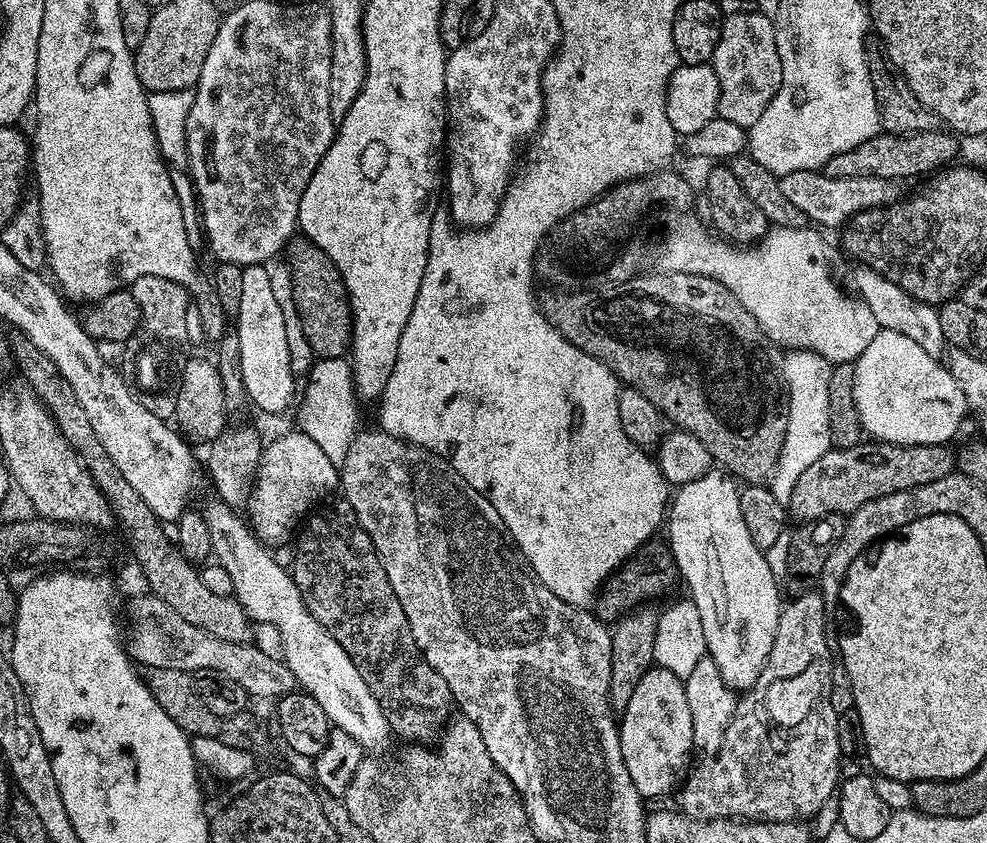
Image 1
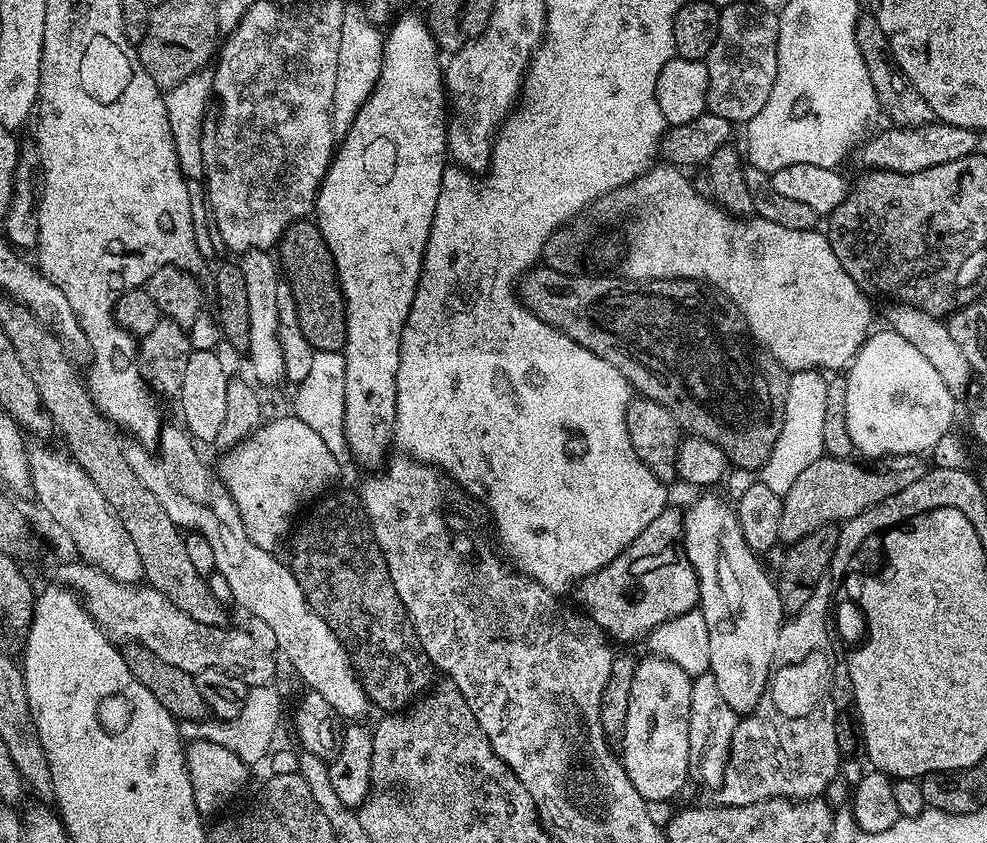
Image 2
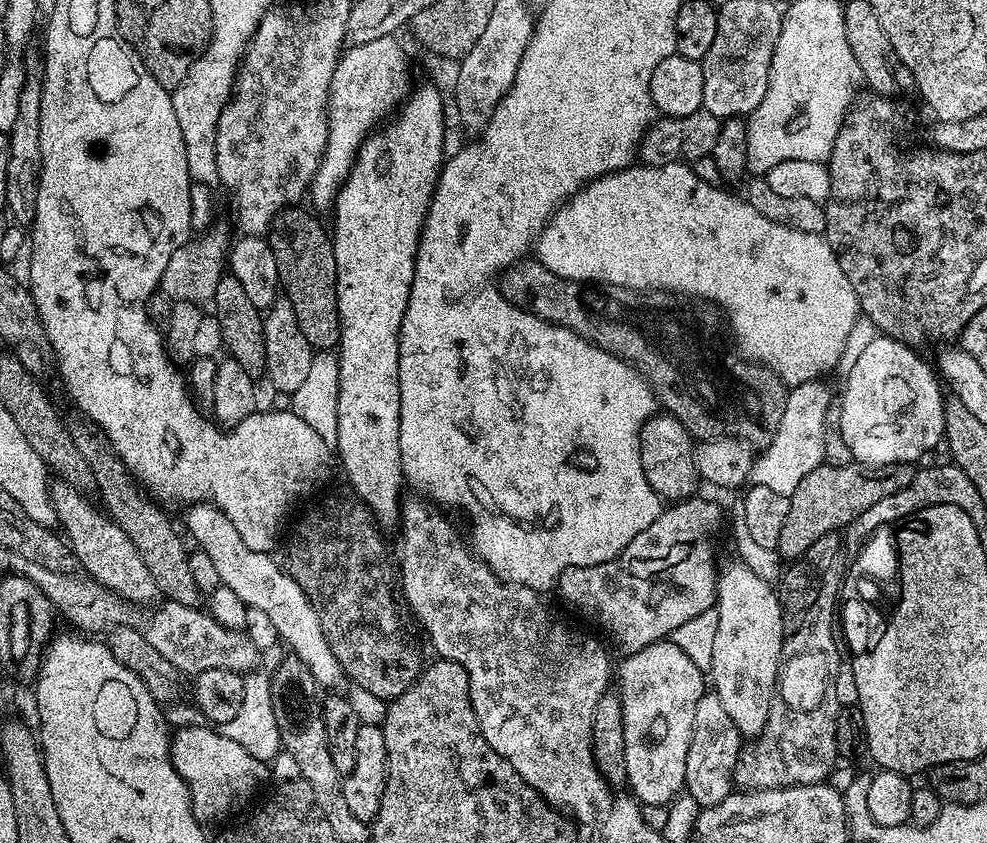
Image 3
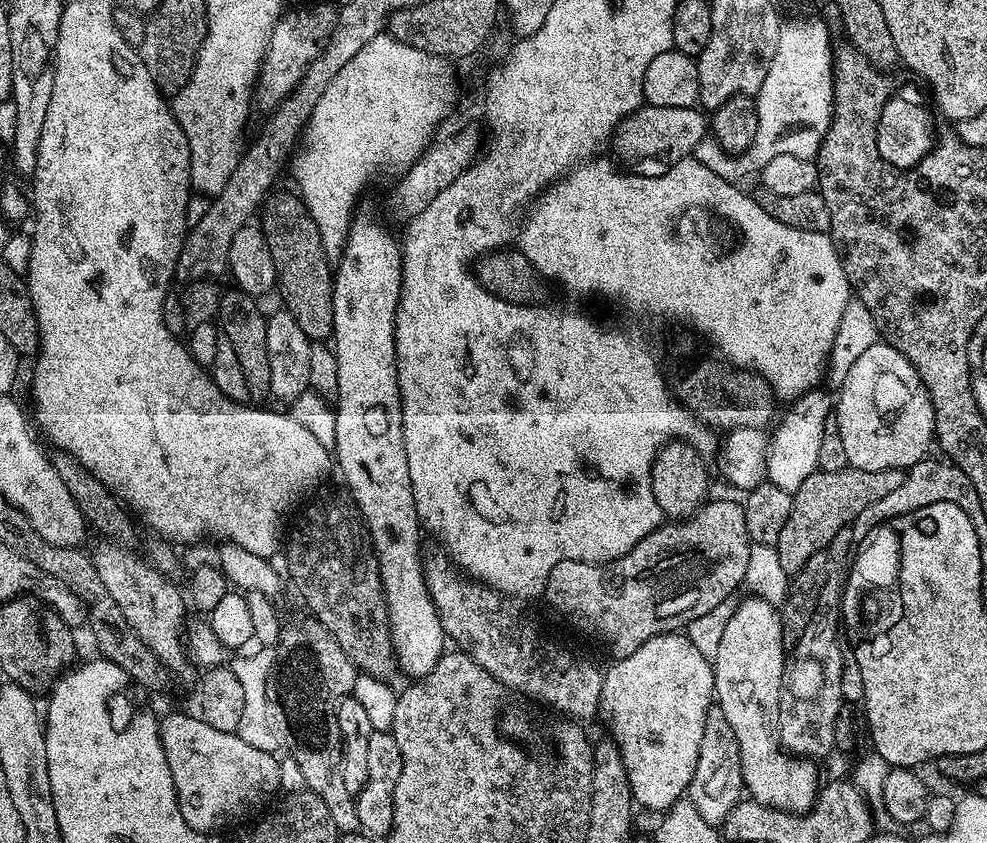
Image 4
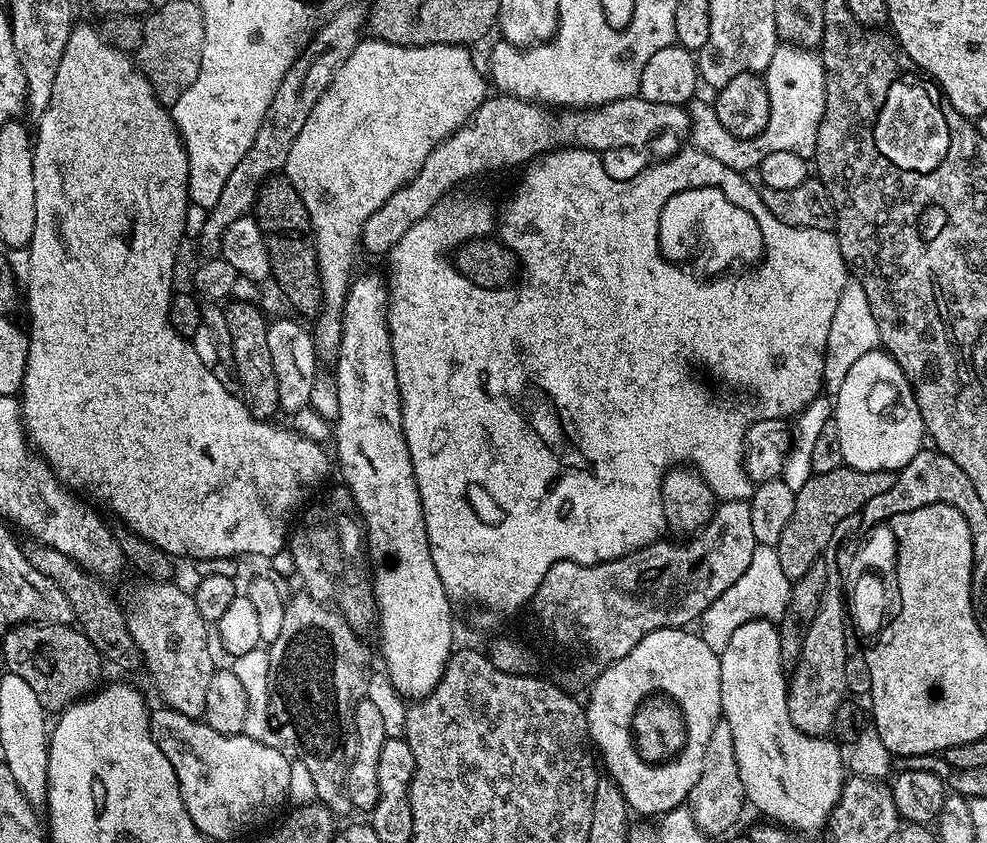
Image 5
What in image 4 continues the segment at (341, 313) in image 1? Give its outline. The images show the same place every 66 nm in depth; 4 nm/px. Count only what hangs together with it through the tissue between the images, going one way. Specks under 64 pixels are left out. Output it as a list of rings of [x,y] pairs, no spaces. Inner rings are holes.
[[[278,192],[265,199],[262,211],[258,216],[258,226],[264,231],[266,246],[270,246],[270,258],[274,258],[276,288],[278,293],[280,292],[281,298],[284,299],[283,307],[294,318],[294,322],[298,322],[298,326],[302,326],[302,334],[306,334],[313,342],[331,341],[334,330],[334,302],[332,301],[334,268],[322,246],[322,234],[314,222],[314,218],[310,218],[310,210],[306,210],[304,201],[300,199],[299,195],[292,193],[291,196],[288,192]]]

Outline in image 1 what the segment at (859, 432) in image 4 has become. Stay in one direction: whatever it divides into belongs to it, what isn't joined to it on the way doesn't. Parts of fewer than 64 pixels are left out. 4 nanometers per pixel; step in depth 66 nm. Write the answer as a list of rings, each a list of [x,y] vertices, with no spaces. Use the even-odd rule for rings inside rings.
[[[881,328],[874,342],[862,350],[854,363],[854,406],[858,406],[860,424],[873,441],[881,444],[947,445],[948,439],[959,430],[964,416],[969,415],[962,386],[958,386],[947,367],[937,357],[926,354],[918,342],[906,338],[906,334],[898,334],[898,330]]]

